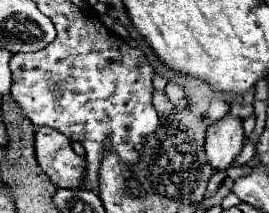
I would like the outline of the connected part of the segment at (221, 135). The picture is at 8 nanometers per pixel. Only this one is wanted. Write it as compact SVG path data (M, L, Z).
M223 118L205 132L205 158L213 170L227 170L245 142L239 118Z

